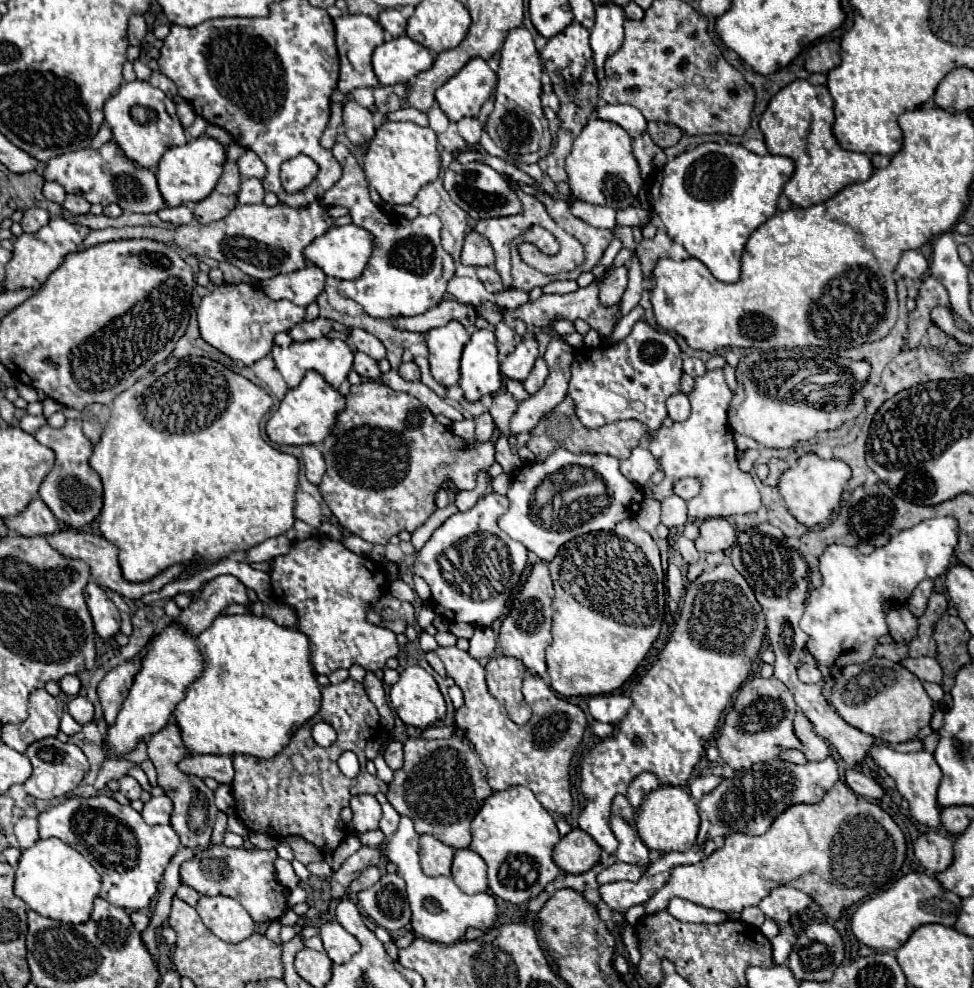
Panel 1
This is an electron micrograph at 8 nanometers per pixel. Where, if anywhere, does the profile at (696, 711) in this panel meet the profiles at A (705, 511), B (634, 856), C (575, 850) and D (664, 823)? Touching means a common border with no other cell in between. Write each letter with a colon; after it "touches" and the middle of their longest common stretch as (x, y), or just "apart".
A: apart
B: touches (614, 835)
C: touches (590, 836)
D: touches (673, 785)

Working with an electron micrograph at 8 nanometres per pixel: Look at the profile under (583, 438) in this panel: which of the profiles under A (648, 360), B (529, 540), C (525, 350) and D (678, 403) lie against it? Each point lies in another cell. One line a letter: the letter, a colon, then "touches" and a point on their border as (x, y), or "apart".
A: touches (607, 423)
B: touches (593, 453)
C: apart
D: apart

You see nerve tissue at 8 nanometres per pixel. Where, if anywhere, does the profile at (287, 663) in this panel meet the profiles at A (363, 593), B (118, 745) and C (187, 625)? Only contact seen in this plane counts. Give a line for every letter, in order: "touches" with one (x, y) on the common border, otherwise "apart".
A: touches (308, 649)
B: touches (191, 681)
C: touches (209, 625)

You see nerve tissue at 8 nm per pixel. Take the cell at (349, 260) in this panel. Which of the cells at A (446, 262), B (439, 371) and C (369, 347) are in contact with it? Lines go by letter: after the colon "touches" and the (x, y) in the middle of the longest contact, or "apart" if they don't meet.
A: touches (370, 254)
B: apart
C: apart

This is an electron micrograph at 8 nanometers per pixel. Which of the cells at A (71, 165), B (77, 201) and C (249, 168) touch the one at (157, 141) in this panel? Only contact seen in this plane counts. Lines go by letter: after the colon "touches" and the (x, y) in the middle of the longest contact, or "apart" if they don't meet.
A: touches (131, 159)
B: apart
C: apart

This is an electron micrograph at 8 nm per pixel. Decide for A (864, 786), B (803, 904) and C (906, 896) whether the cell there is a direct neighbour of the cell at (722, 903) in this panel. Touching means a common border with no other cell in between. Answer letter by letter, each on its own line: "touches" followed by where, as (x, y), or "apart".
A: touches (857, 793)
B: touches (787, 885)
C: touches (867, 896)

